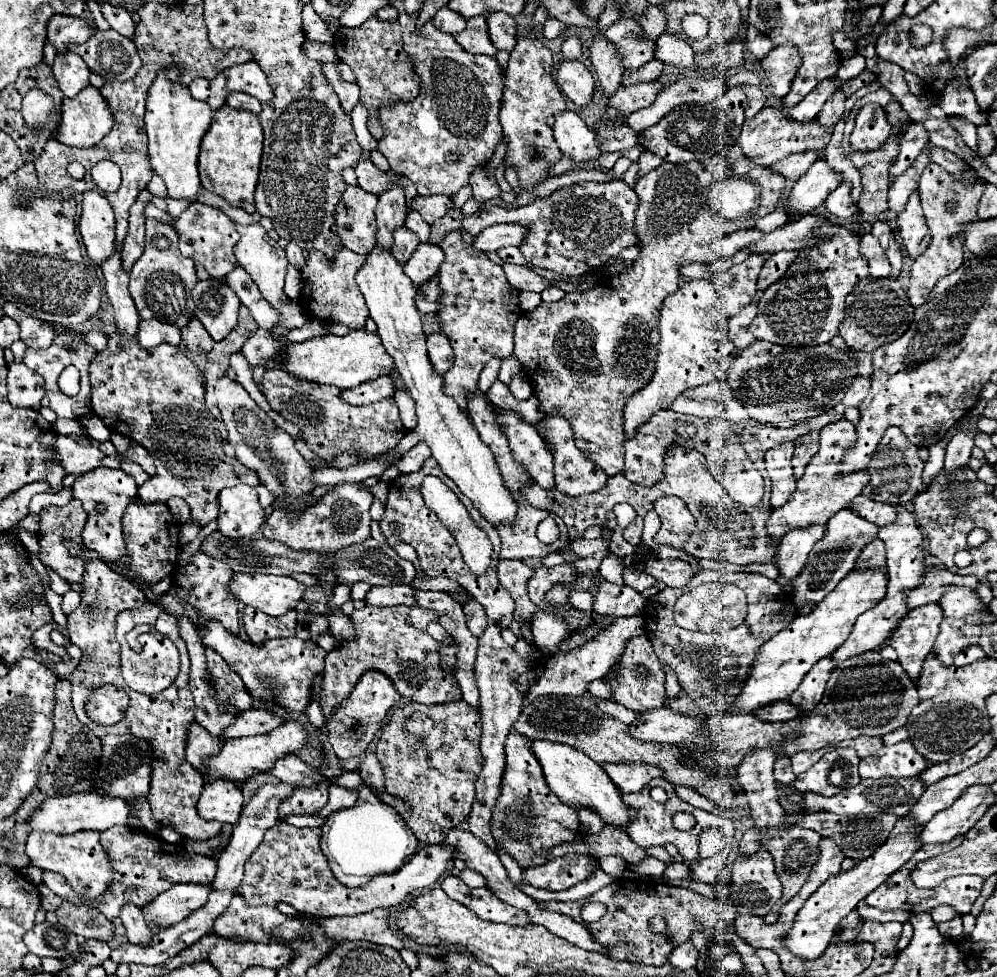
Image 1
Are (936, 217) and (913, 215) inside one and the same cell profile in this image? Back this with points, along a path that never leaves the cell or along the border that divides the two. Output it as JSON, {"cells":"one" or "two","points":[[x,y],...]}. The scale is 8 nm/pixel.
{"cells":"two","points":[[914,260],[927,250],[932,237],[923,208],[921,207],[920,195],[918,194]]}

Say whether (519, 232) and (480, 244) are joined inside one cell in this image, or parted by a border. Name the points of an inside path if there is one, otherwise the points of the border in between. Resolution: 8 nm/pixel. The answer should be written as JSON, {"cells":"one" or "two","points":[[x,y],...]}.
{"cells":"one","points":[[494,232]]}

